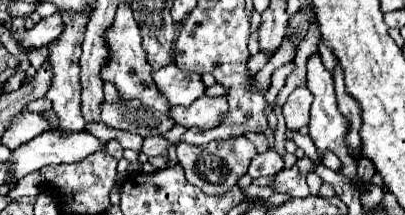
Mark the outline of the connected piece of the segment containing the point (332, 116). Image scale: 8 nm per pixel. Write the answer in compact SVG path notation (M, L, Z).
M312 55L308 59L308 89L310 93L314 95L314 101L312 101L312 109L310 109L310 125L308 125L308 135L310 139L314 141L316 145L316 151L318 151L318 159L324 157L326 151L332 151L334 155L338 155L338 159L342 159L344 163L344 175L348 179L354 179L356 177L356 163L354 159L350 159L348 151L346 151L346 143L344 143L344 137L346 137L346 131L348 131L348 123L346 119L342 119L338 107L336 107L336 95L334 95L334 81L330 77L330 73L324 69L322 65L322 59L318 55Z

